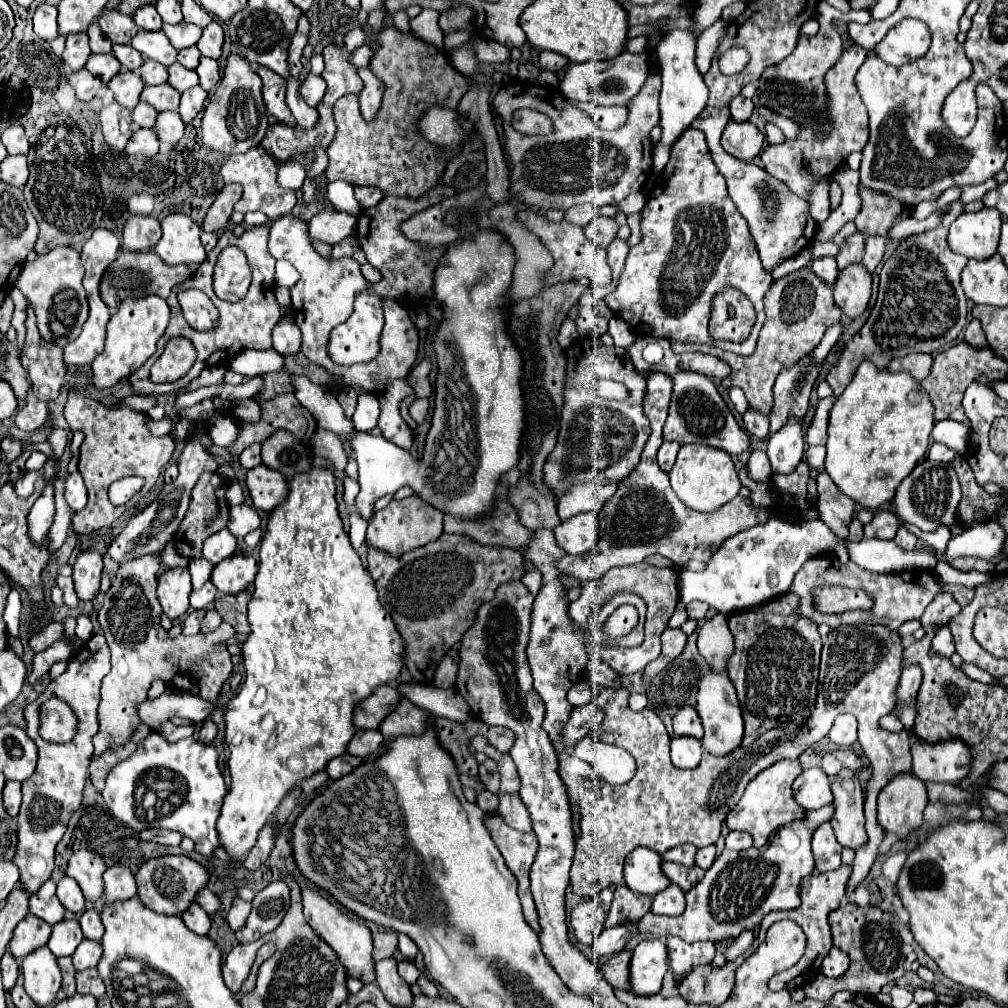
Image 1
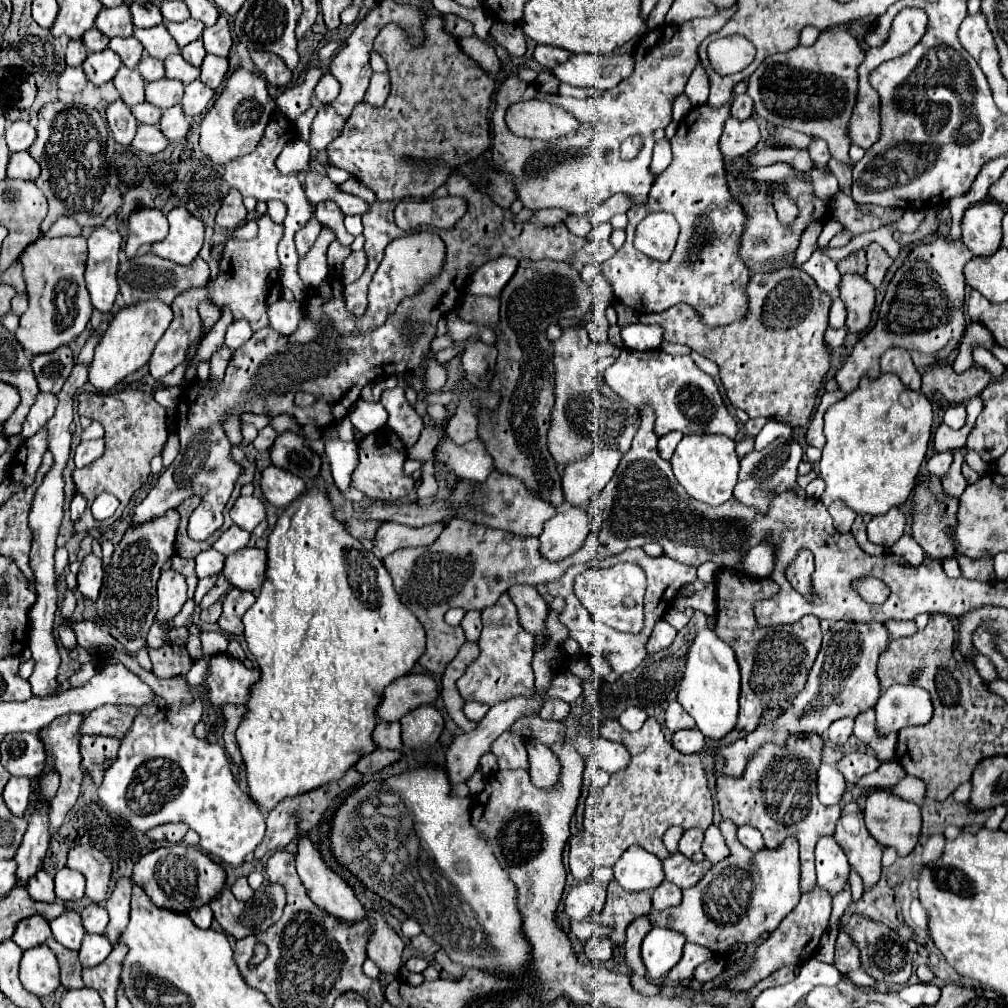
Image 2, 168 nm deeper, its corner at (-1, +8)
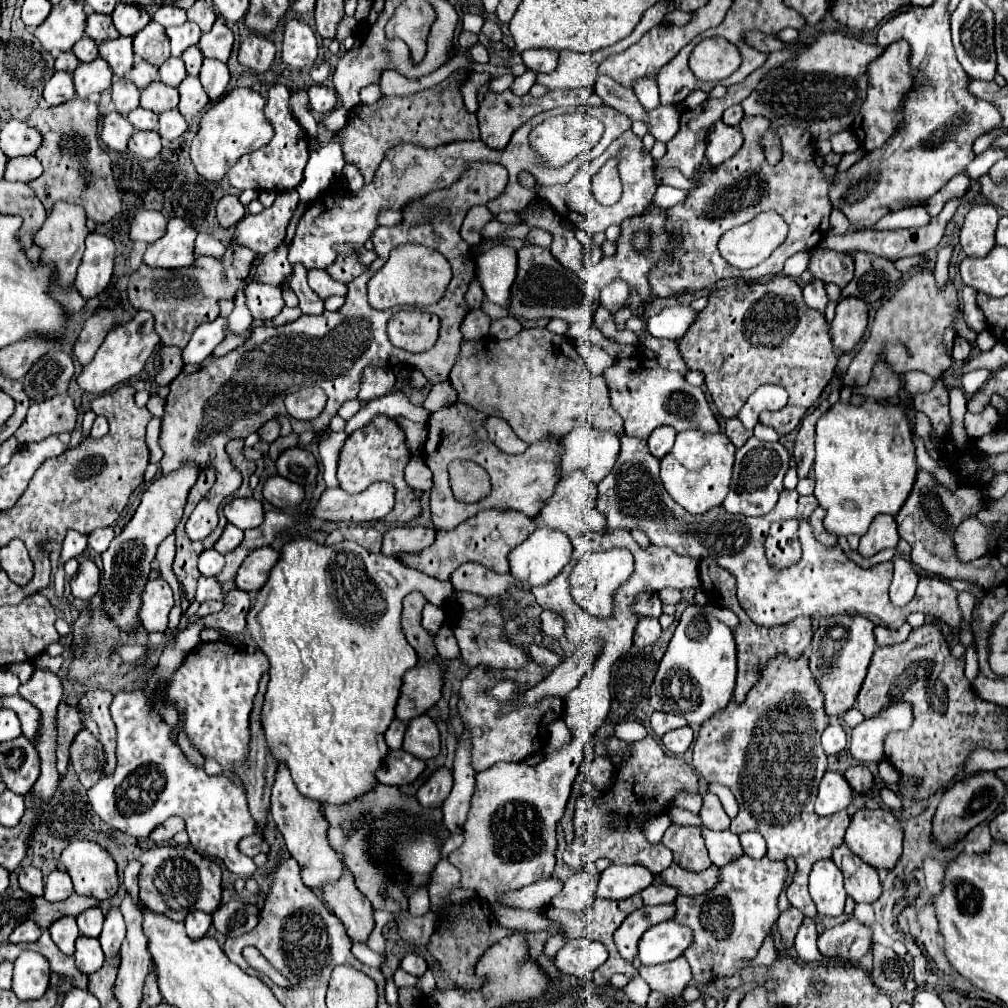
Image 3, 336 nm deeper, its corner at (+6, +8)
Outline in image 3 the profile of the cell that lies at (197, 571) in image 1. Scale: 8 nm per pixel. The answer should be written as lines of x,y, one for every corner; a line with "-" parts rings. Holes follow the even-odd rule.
206,550
198,558
198,570
202,572
202,576
218,576
222,568
224,568
224,556
216,550

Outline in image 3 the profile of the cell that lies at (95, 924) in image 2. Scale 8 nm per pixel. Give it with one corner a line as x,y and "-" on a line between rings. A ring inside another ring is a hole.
90,908
82,914
76,916
78,920
78,928
84,936
90,936
90,938
98,938
100,932
102,932
102,924
104,924
104,914
100,908

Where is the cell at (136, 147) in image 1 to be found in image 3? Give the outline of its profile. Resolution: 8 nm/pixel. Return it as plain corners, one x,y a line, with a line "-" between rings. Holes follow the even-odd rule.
134,132
134,136
130,138
128,148
140,156
140,158
154,158
160,150
162,150
162,142
158,132

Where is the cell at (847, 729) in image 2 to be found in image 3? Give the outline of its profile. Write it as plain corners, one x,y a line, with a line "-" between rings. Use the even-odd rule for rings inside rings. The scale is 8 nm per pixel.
832,722
824,730
824,734
822,734
822,746
824,746
824,752
828,756
838,754
838,752
842,752
846,748
846,734
844,734
844,730
842,730
842,726
838,722

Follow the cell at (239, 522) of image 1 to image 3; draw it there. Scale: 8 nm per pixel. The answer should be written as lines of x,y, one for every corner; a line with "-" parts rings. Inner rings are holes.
234,498
224,506
224,516
240,530
256,528
262,524
262,502
254,498

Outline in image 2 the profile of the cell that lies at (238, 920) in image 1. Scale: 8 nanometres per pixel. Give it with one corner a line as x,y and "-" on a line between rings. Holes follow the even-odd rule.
239,878
239,880
231,886
231,892
233,892
233,896
235,896
237,900
241,900
241,902
245,902
245,900
249,900
249,898
253,896
253,890
249,888
247,878

